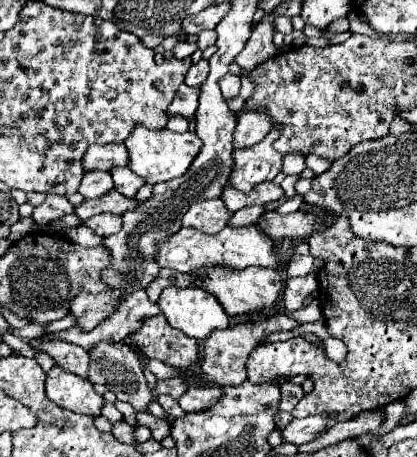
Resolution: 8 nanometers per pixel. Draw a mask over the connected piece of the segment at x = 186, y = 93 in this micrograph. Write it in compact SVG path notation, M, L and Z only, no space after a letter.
M182 84L178 88L174 100L166 108L168 118L184 116L188 122L192 122L194 120L194 112L196 112L196 106L198 106L198 96L200 96L200 90L198 88L190 88L190 86Z

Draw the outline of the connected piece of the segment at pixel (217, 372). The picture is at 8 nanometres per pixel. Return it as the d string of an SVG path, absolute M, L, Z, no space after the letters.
M270 314L260 320L248 320L236 326L228 326L224 330L214 330L206 342L204 342L204 354L200 362L200 372L208 382L214 382L218 386L238 386L242 384L248 374L246 374L246 362L260 344L266 342L266 338L274 332L284 332L284 330L294 330L294 320L290 320L284 314Z

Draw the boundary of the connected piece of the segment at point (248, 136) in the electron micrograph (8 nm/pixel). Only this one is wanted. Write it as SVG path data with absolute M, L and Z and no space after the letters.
M242 112L234 132L234 148L250 148L270 132L270 116L266 112Z

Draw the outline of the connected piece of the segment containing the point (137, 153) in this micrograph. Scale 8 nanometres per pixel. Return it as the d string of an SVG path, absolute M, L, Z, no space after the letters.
M136 124L134 132L130 132L130 136L126 138L126 148L130 154L128 168L136 172L140 178L144 178L148 184L156 184L156 182L166 182L166 180L182 176L192 164L192 160L196 158L198 150L202 148L202 140L192 132L178 134L168 128L148 130L146 126Z

